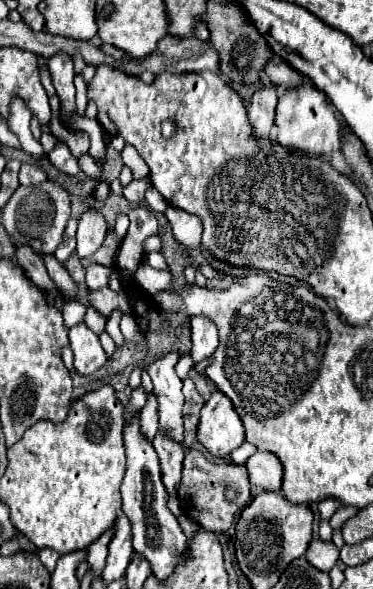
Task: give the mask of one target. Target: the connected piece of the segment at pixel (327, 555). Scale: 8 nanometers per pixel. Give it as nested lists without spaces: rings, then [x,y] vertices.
[[[317,537],[311,541],[305,557],[313,567],[319,567],[321,571],[331,571],[331,567],[339,559],[339,549],[333,541],[323,541],[321,537]]]

